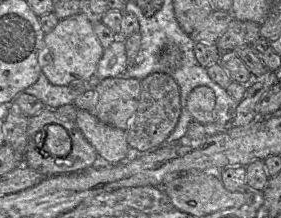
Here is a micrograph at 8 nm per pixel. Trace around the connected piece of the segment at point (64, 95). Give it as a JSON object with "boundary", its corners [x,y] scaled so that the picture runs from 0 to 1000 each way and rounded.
{"boundary":[[[153,330],[142,335],[132,376],[93,404],[85,422],[142,454],[160,495],[192,505],[224,482],[263,477],[263,459],[288,431],[288,413],[270,413],[242,390],[185,385]]]}

